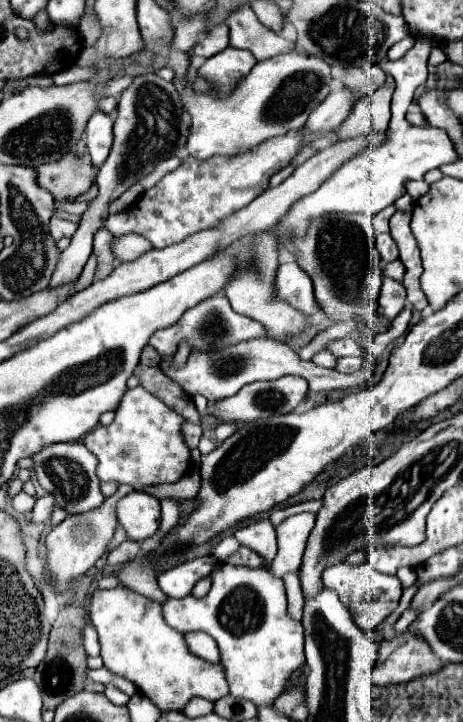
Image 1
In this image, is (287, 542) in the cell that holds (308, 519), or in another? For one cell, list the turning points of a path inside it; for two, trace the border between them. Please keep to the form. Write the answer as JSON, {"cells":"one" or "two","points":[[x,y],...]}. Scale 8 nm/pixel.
{"cells":"one","points":[[289,542]]}

